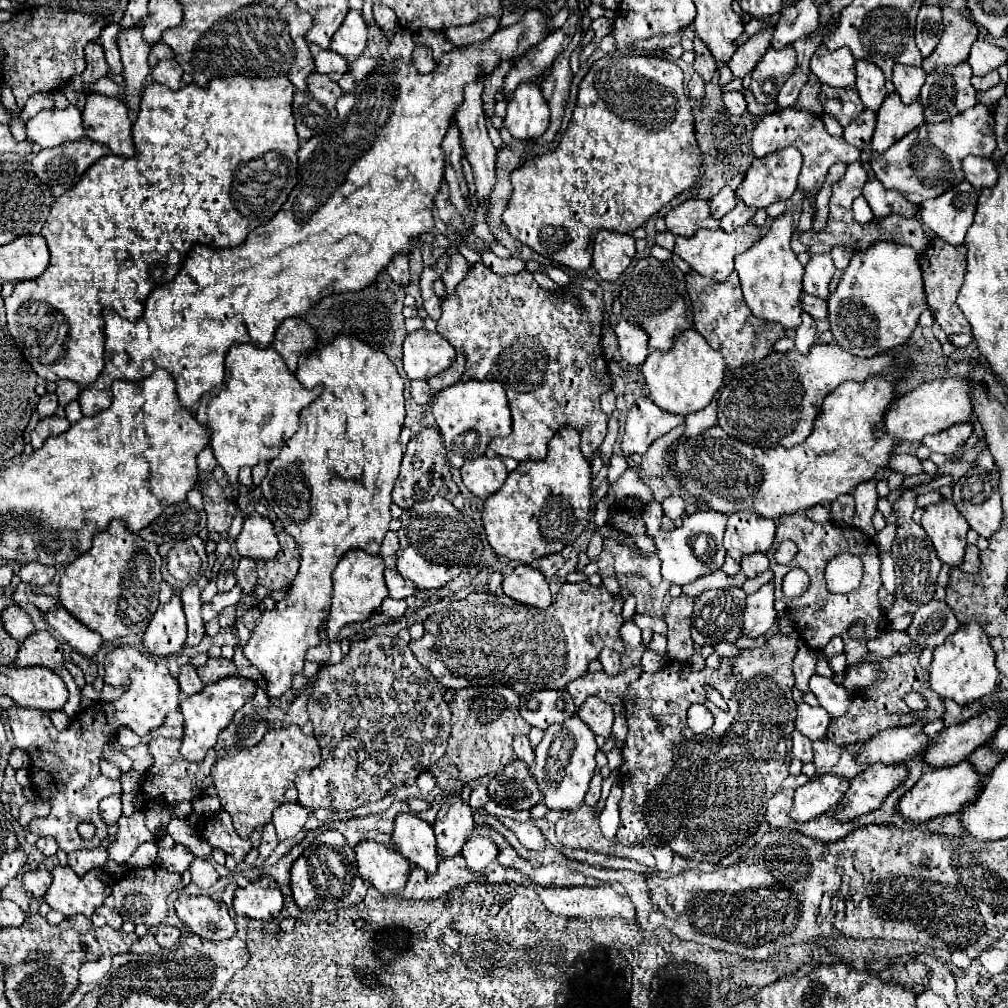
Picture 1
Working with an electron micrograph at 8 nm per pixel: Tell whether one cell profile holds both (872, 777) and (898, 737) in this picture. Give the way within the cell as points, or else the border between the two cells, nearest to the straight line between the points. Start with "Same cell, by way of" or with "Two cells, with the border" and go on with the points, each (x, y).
Two cells, with the border (866, 767), (875, 764), (904, 764)

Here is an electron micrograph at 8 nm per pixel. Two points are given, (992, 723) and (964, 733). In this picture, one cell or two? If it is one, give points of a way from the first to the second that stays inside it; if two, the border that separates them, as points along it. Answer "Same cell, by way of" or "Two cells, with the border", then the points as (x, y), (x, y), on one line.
Same cell, by way of (980, 736)

